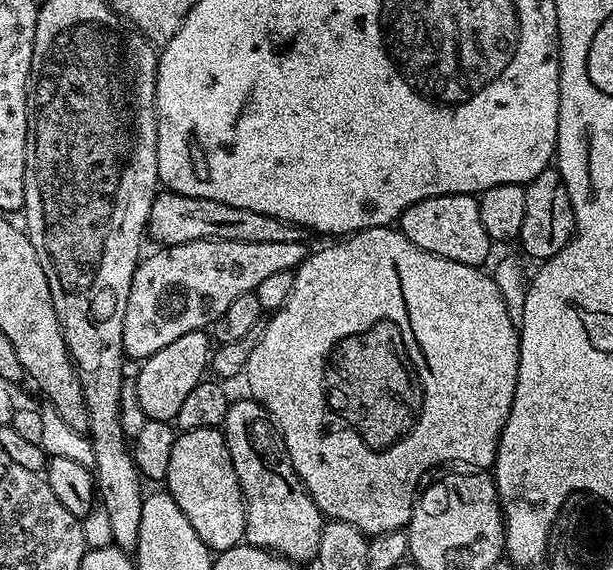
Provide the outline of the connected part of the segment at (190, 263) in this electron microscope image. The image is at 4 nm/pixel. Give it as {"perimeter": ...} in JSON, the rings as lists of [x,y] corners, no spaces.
{"perimeter":[[[195,240],[187,244],[175,244],[166,246],[164,249],[157,249],[154,255],[146,254],[140,260],[135,269],[135,277],[131,281],[131,297],[127,297],[127,313],[123,317],[123,349],[126,356],[130,360],[144,361],[149,359],[155,353],[159,353],[159,349],[163,349],[163,345],[171,345],[171,341],[175,341],[179,337],[183,337],[183,333],[191,333],[192,331],[200,331],[208,328],[223,313],[227,313],[227,309],[231,306],[231,301],[235,301],[235,297],[243,297],[244,295],[252,295],[257,290],[257,286],[267,277],[272,277],[275,273],[283,273],[284,271],[293,271],[305,259],[307,248],[304,242],[292,243],[291,241],[282,242],[244,242],[231,240]]]}

